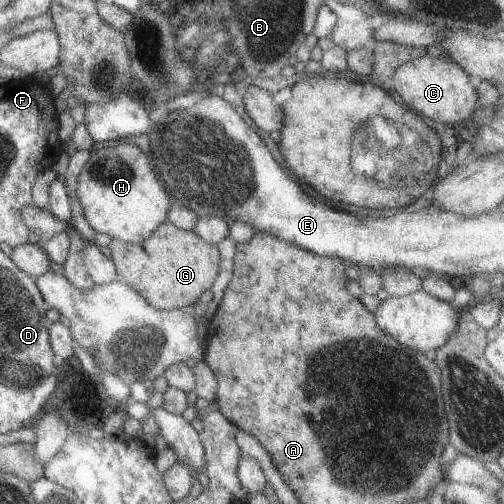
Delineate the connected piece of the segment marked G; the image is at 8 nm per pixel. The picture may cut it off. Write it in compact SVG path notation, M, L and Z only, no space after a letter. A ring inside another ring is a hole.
M168 222L162 223L138 244L112 239L108 247L117 270L117 280L130 285L148 304L163 311L190 308L214 284L221 264L216 245L202 240L194 231Z

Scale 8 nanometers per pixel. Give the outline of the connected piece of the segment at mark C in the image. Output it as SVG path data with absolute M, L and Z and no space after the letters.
M424 55L404 62L396 68L388 85L396 90L400 98L416 113L450 126L464 123L473 115L474 108L477 107L475 81L447 56Z

